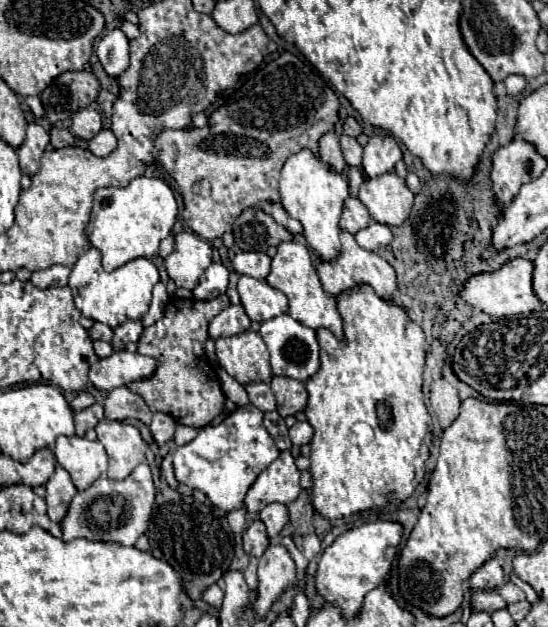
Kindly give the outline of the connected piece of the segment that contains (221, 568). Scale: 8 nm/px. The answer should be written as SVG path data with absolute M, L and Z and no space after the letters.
M126 419L124 423L138 427L138 431L142 433L142 439L146 443L146 459L154 475L156 507L146 533L150 539L150 553L158 559L166 559L186 581L188 597L192 601L198 601L202 597L202 591L218 583L228 571L230 561L234 557L234 535L226 523L226 517L220 515L212 505L198 503L194 497L184 497L168 487L166 479L160 473L162 457L158 453L158 445L154 443L150 429L138 419Z

